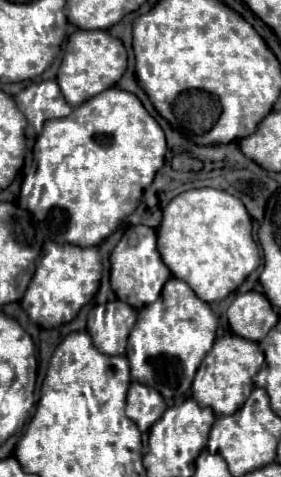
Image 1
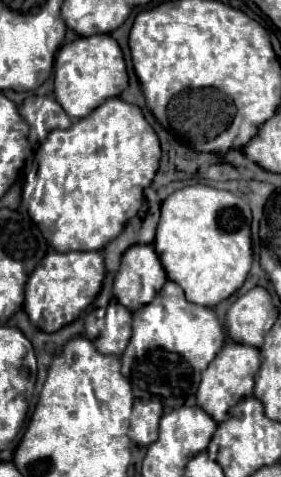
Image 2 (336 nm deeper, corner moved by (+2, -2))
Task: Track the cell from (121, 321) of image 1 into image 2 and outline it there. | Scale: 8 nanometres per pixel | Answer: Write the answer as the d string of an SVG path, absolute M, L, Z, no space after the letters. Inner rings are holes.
M111 301L103 321L91 321L91 313L85 317L85 337L101 351L121 355L131 339L131 313L117 301Z

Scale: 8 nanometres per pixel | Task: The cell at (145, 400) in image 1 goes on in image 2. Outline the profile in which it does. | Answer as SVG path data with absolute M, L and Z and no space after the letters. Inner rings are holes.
M137 399L133 403L129 439L143 447L153 443L157 439L157 427L159 427L161 415L163 415L163 405L159 401Z

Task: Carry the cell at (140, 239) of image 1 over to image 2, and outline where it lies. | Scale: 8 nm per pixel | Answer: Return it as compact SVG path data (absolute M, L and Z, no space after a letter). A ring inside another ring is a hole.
M133 245L121 257L121 267L115 275L113 295L129 311L151 303L167 275L151 245Z

